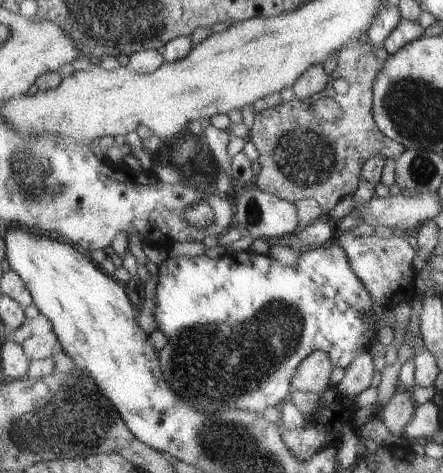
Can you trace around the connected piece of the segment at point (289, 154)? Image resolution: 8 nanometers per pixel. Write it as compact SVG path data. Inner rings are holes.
M371 40L361 42L349 42L337 56L337 66L330 74L329 84L323 92L307 98L307 100L299 100L296 97L290 102L281 102L277 106L263 110L255 115L254 125L250 129L250 141L256 146L260 157L261 170L255 178L254 184L261 188L264 192L275 194L281 199L289 201L301 202L303 199L312 198L322 207L325 216L334 211L337 204L347 196L353 196L358 190L359 184L362 182L362 171L366 164L374 157L385 157L393 160L399 159L405 152L406 147L399 142L388 138L380 130L375 121L375 104L374 90L375 80L379 78L379 72L383 70L383 66L389 60L391 50L385 50L384 46L375 46ZM337 78L344 78L348 81L350 87L348 93L339 94L333 88L333 82ZM323 98L333 98L341 104L343 108L343 116L339 116L335 122L331 120L319 120L311 106Z

